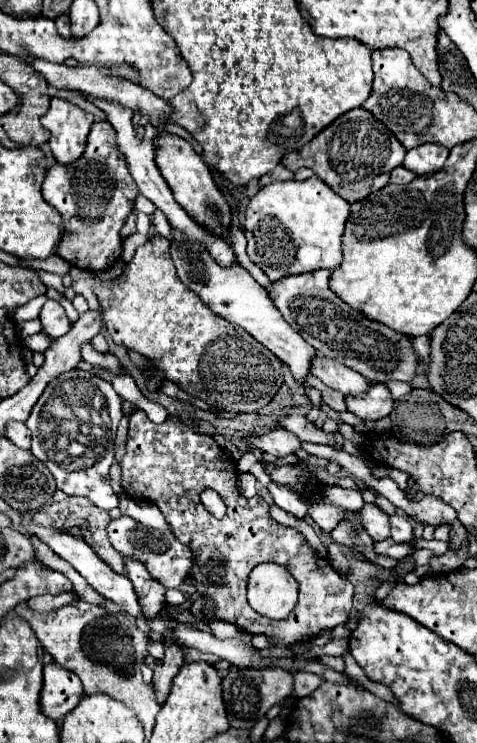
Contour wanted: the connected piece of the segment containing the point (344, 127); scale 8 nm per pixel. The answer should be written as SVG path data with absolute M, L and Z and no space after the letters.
M358 107L340 115L332 125L322 129L300 151L282 157L282 165L290 171L310 167L330 189L334 189L346 201L362 201L370 193L382 189L388 183L388 175L404 161L406 149L372 113Z

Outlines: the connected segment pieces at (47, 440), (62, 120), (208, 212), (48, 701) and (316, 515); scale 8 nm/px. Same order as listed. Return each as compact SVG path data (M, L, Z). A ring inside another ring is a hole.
M72 369L68 373L62 373L60 377L56 377L54 381L48 383L48 387L44 389L44 393L40 395L40 399L36 401L30 417L26 419L28 429L32 431L32 453L36 459L40 459L50 473L56 479L58 489L62 489L68 495L84 495L88 497L94 505L98 505L100 509L110 511L112 507L118 507L118 495L112 491L110 487L110 479L108 479L108 469L114 463L114 441L116 441L116 429L118 423L124 415L122 411L122 397L114 391L112 383L92 375L90 371L82 371L82 369ZM64 425L78 425L78 435L76 439L72 439L70 431L62 431Z
M60 97L50 99L48 113L40 119L42 125L52 133L50 149L58 163L68 163L84 153L86 137L94 123L94 117L78 105Z
M162 131L156 135L154 139L156 143L156 165L162 173L162 177L166 179L166 183L170 185L176 201L180 201L180 205L184 205L184 209L188 209L188 213L192 213L192 217L196 217L196 221L200 221L200 225L212 229L212 233L222 233L222 237L226 237L228 227L230 227L230 207L224 199L224 195L220 193L220 189L216 187L212 173L208 169L208 165L204 163L204 159L194 151L194 147L178 137L172 135L168 131Z
M52 663L44 667L44 687L40 693L42 713L62 725L62 719L82 699L82 683L72 671Z
M332 505L310 507L308 513L310 513L310 517L316 521L316 525L318 525L322 531L326 531L326 533L330 533L330 531L338 525L338 521L344 517L344 511L338 509L338 507L332 507Z

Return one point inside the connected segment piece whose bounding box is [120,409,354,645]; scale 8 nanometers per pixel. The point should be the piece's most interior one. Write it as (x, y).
(169, 464)

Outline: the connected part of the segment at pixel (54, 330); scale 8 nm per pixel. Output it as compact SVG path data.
M48 299L40 311L40 321L44 327L44 333L48 333L50 337L58 339L64 333L68 333L68 329L72 327L72 323L68 321L62 305L54 299Z

